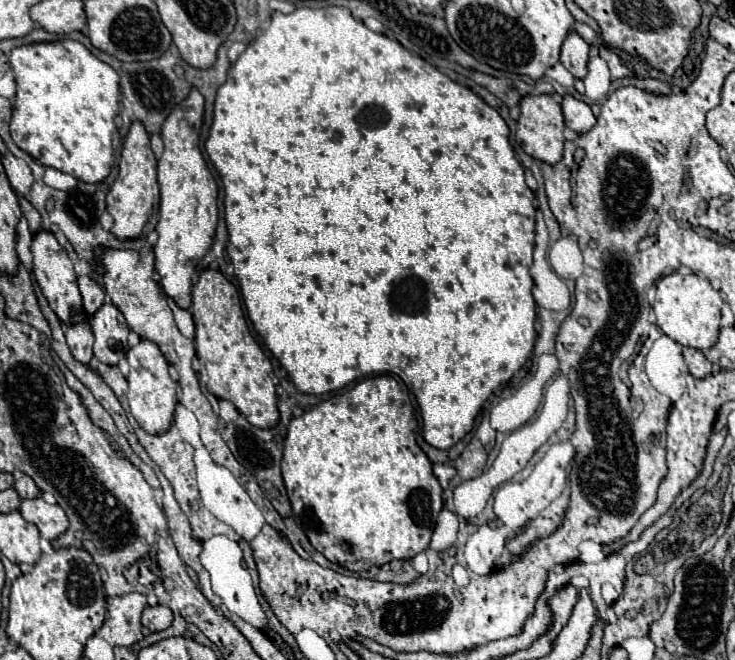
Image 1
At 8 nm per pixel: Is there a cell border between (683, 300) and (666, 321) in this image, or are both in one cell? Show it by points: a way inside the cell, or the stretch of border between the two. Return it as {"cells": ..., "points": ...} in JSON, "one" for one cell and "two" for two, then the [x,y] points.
{"cells":"one","points":[[675,313]]}

